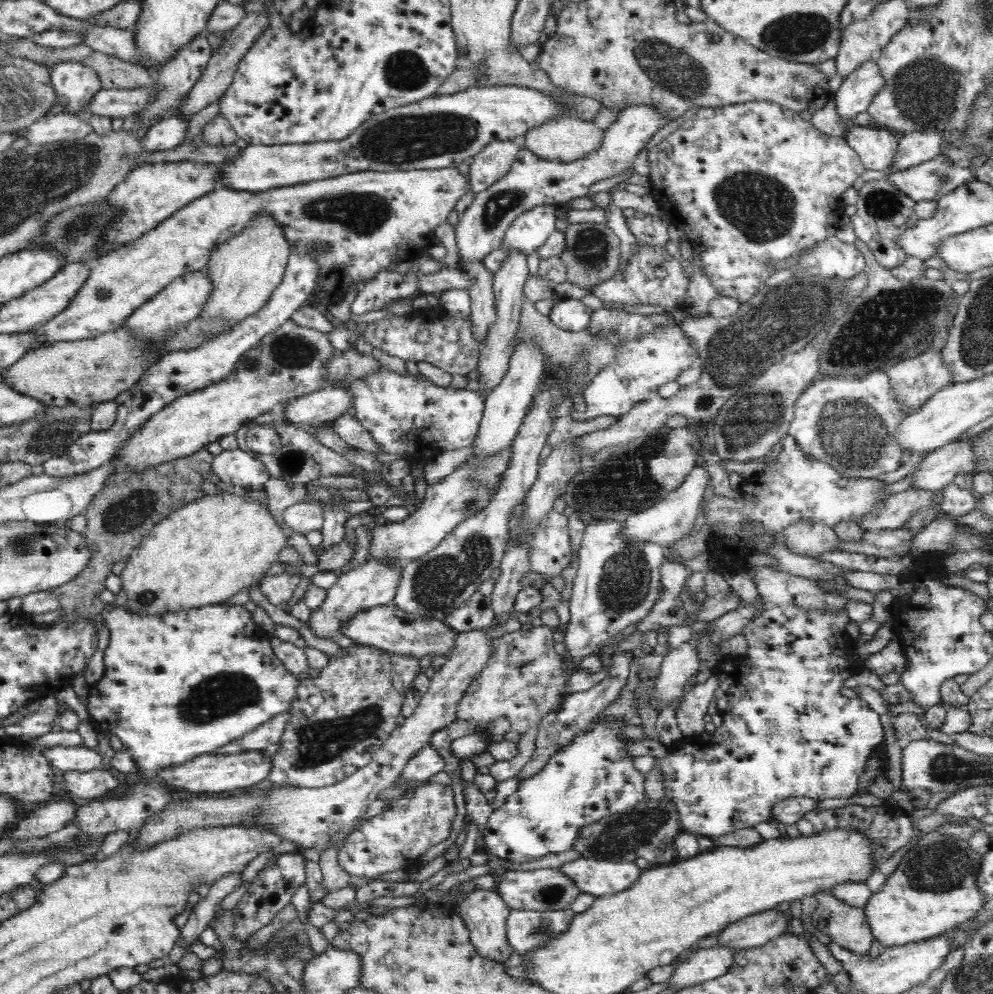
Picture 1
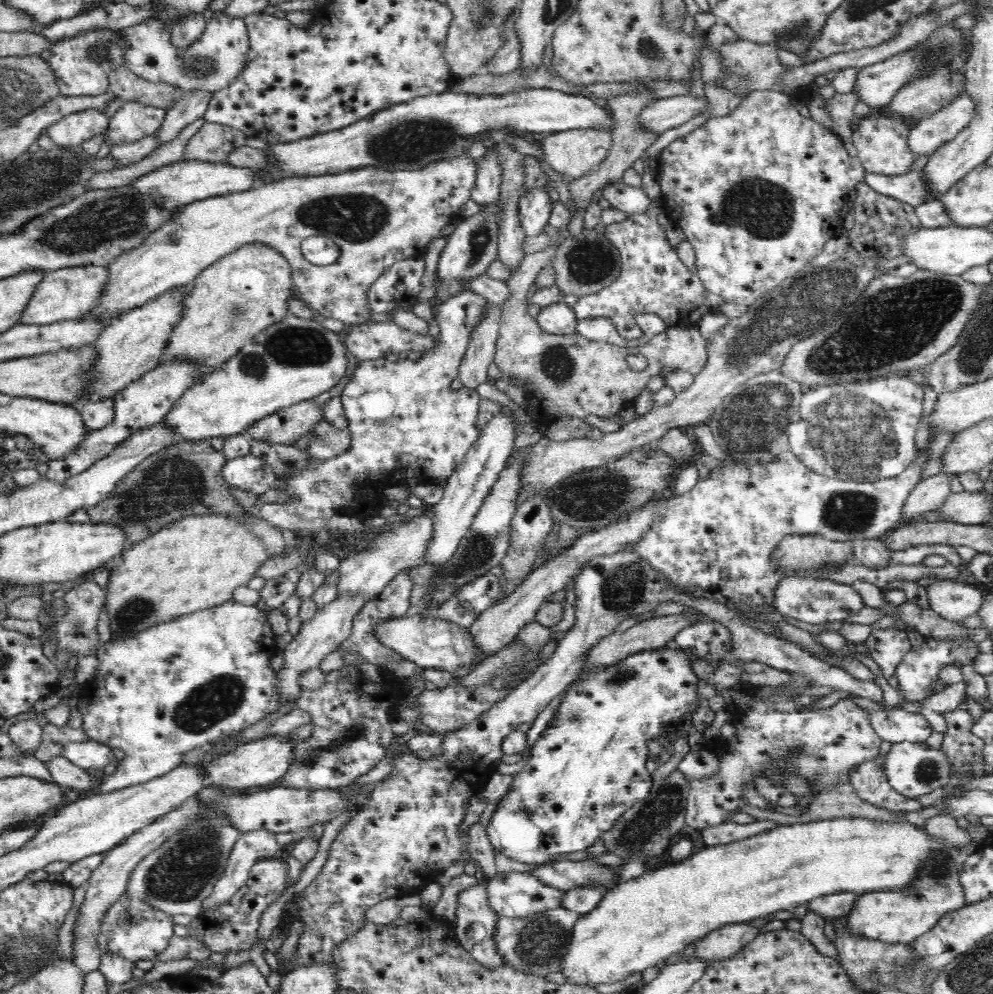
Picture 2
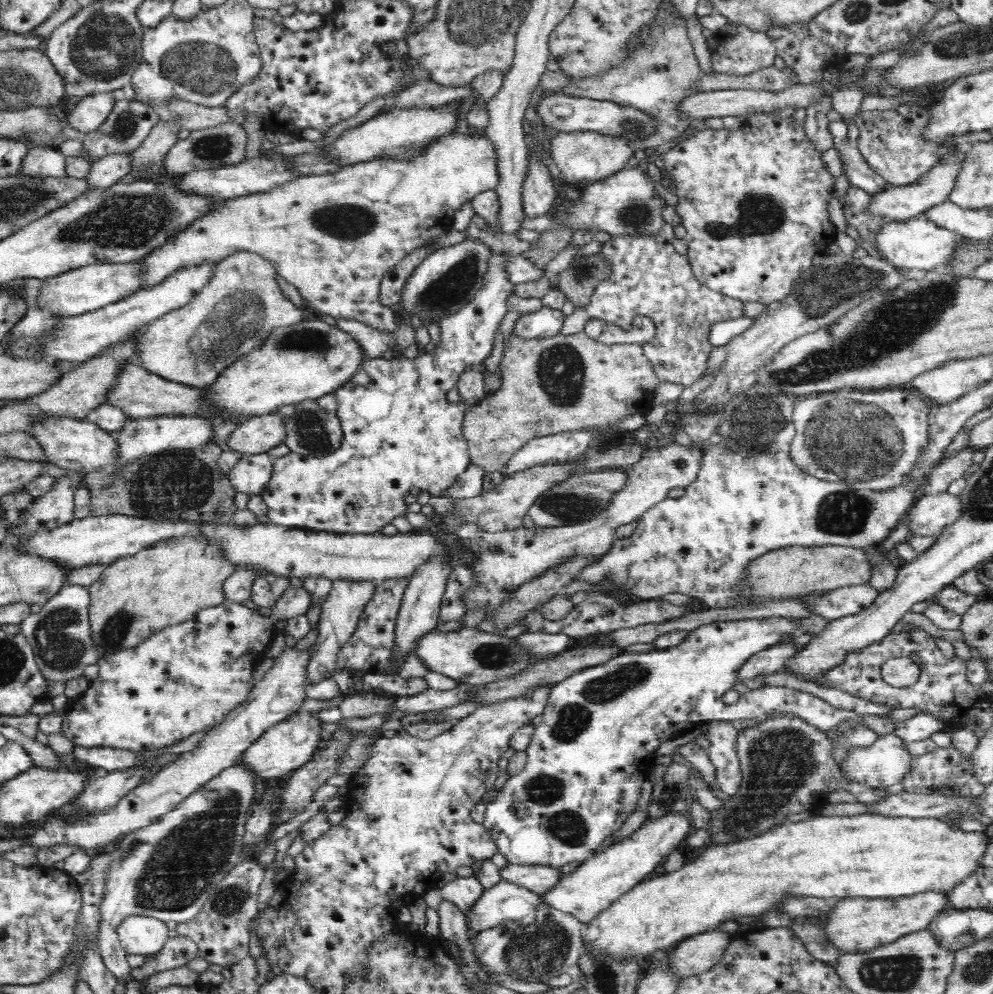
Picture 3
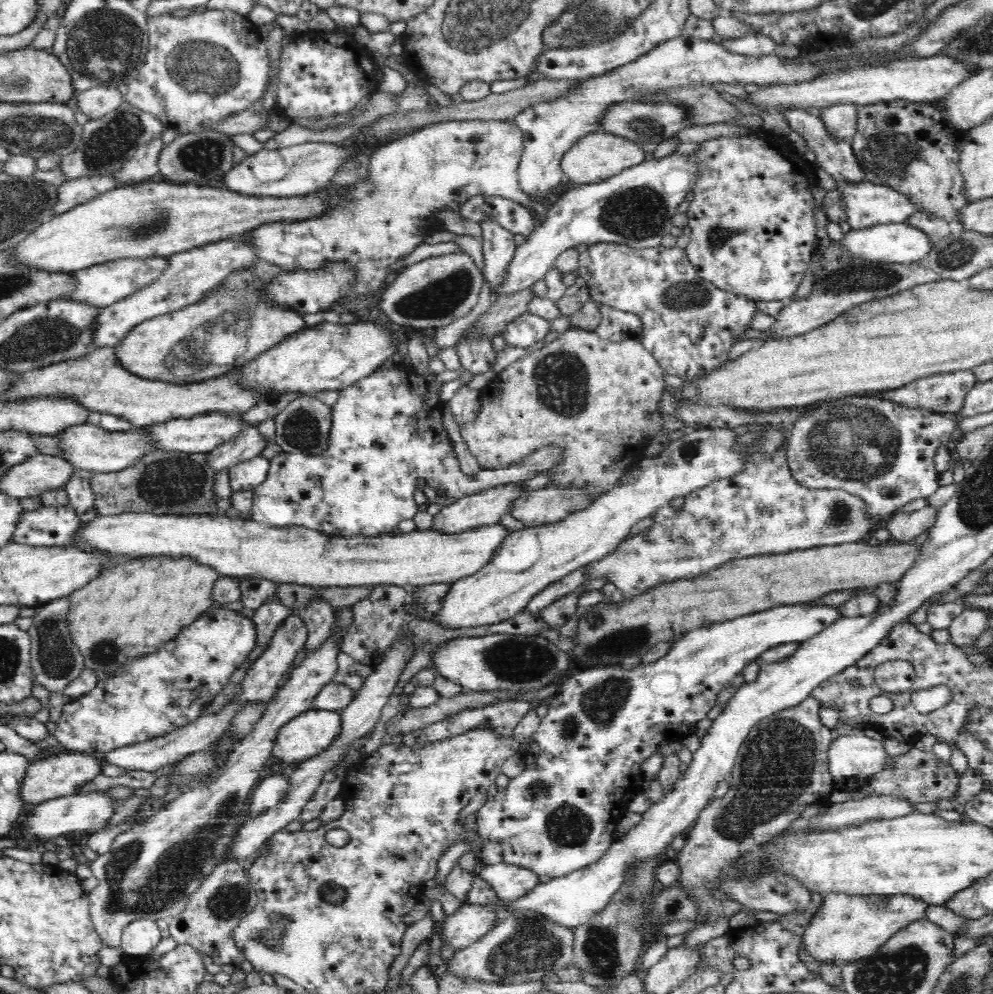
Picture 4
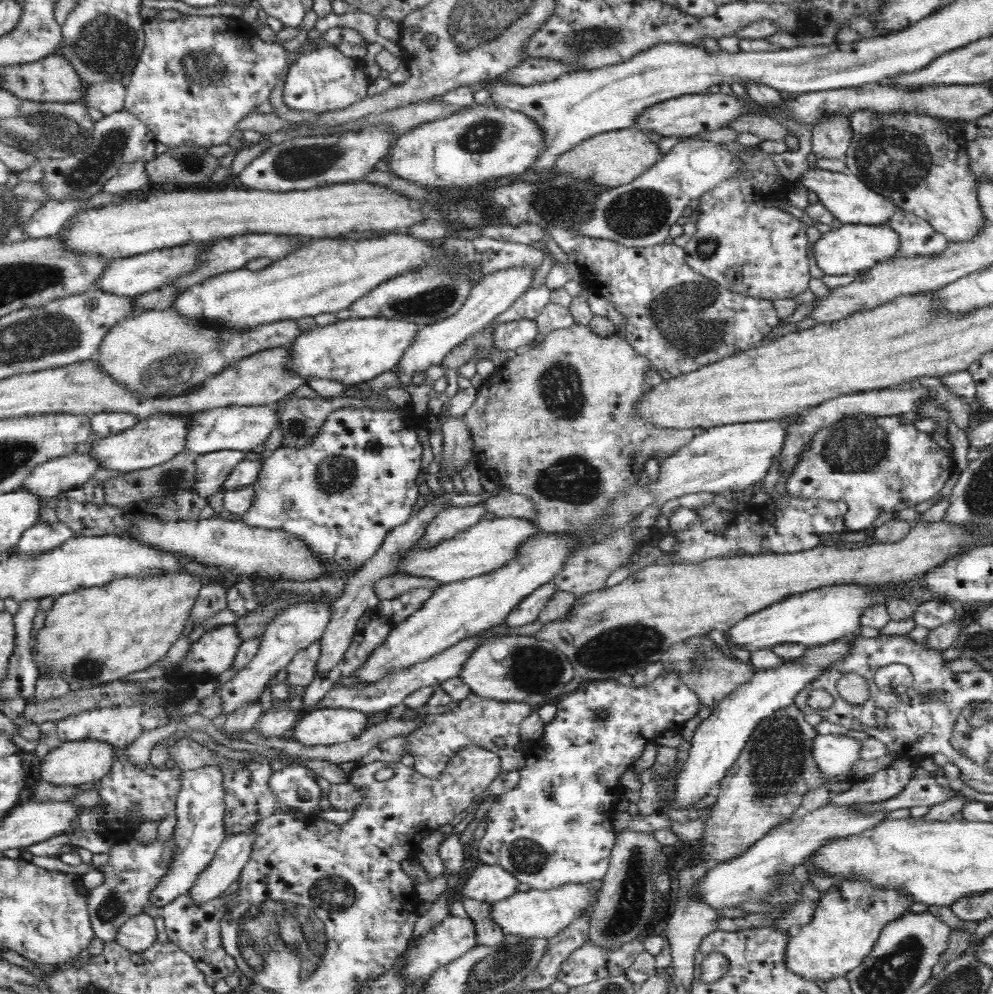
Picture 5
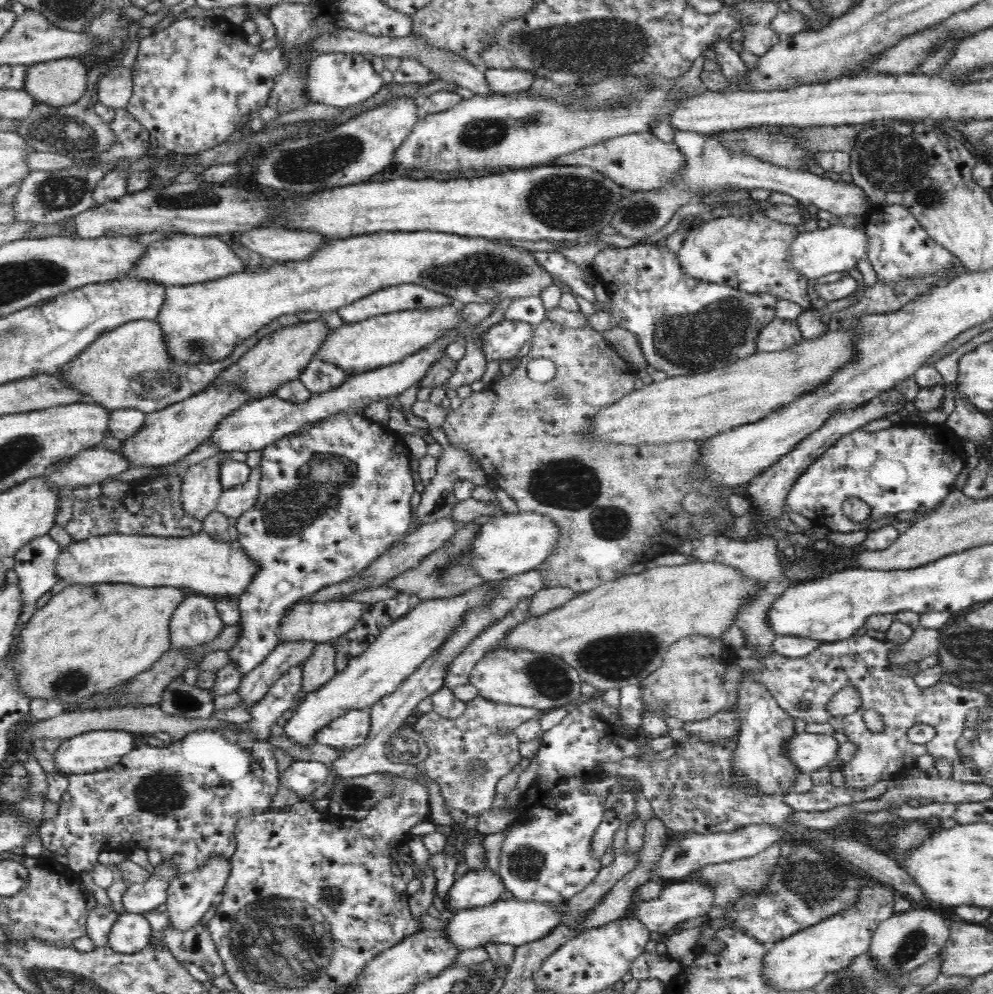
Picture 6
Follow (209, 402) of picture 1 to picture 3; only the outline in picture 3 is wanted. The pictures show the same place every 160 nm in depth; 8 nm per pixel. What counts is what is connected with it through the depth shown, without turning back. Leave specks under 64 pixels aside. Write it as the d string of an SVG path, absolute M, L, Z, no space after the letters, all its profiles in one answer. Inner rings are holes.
M320 318L316 320L302 321L298 324L293 324L287 327L276 328L275 331L272 331L268 338L262 343L262 346L255 351L252 351L248 356L244 356L244 358L240 358L236 362L236 364L232 364L232 366L228 366L225 368L219 379L216 380L214 384L209 386L207 389L207 394L209 394L209 402L213 402L213 404L217 404L217 408L221 408L221 416L216 418L210 418L212 421L217 421L220 418L222 420L226 420L227 418L236 418L236 416L240 416L243 420L251 419L255 416L267 415L270 413L274 413L280 406L286 406L286 404L296 404L296 402L300 402L302 400L308 399L317 399L321 396L327 395L328 393L334 393L337 388L344 386L362 367L362 364L366 362L366 358L364 357L364 351L361 347L361 344L352 338L347 332L340 330L336 324L327 324L322 321Z

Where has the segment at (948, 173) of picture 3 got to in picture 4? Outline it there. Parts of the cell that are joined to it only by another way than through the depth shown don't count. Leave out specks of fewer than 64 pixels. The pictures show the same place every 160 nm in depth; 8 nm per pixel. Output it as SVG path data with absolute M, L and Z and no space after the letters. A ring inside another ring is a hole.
M835 178L834 181L834 189L840 193L840 200L844 203L847 217L845 227L853 230L869 228L873 225L902 223L917 212L916 205L910 202L908 197L901 195L893 188L869 183L864 178L858 182L835 180Z

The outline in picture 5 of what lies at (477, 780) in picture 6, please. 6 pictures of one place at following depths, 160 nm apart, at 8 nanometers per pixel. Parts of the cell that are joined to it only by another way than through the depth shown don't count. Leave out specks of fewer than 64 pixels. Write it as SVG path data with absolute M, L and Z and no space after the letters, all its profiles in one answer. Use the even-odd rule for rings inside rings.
M474 695L459 702L456 708L440 714L418 714L420 726L407 736L410 750L415 759L415 769L422 776L439 779L446 770L450 759L465 746L480 746L500 757L500 772L519 770L526 766L527 755L519 749L521 741L520 723L533 714L532 706L520 702L502 702ZM502 736L505 745L498 748L494 738Z

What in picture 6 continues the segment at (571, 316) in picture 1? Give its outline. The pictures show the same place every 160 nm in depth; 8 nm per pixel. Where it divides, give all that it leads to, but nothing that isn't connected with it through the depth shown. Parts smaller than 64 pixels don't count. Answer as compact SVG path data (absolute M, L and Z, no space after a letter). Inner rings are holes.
M503 319L480 334L480 345L487 363L500 360L514 362L522 346L534 336L533 325Z

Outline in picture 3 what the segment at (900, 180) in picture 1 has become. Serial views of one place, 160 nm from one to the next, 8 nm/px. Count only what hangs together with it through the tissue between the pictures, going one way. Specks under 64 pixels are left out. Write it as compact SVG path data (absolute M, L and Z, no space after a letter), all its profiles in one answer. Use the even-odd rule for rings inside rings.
M829 122L829 131L833 136L833 148L838 151L842 161L842 174L847 177L850 185L866 191L869 195L876 194L889 185L869 167L860 150L852 144L844 122Z

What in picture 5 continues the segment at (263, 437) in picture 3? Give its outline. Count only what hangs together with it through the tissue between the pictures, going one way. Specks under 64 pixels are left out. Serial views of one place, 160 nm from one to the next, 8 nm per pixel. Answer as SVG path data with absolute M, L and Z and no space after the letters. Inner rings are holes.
M225 450L198 455L192 492L209 500L210 496L223 488L228 474L240 460L244 459L246 451Z

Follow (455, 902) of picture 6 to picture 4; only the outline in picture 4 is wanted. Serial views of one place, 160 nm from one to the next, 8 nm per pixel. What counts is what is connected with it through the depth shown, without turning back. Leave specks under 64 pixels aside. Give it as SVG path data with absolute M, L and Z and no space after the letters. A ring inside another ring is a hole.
M511 864L486 865L477 875L492 887L496 896L503 901L510 901L528 894L538 886L538 875L525 868Z

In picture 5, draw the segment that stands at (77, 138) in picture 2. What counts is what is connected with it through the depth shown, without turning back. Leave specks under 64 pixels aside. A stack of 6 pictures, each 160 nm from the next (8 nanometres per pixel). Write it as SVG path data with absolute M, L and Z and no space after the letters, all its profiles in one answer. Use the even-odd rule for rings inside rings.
M112 80L86 87L85 96L88 107L109 116L125 109L127 91L122 81Z

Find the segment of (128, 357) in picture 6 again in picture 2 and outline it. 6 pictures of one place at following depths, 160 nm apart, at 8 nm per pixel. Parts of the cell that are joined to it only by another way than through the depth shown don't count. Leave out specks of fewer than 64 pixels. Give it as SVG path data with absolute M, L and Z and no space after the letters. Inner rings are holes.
M242 245L242 248L212 263L212 266L205 268L195 278L190 286L190 292L184 296L180 320L172 326L168 334L168 344L162 352L159 366L192 362L198 367L198 376L194 378L194 382L200 382L228 360L232 360L247 342L264 332L266 327L284 320L289 313L288 299L293 294L295 291L288 261L278 251L266 245Z

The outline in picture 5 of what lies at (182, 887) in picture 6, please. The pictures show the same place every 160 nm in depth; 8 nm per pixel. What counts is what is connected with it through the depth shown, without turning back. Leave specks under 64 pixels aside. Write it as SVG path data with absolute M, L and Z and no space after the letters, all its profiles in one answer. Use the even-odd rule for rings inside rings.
M248 831L227 838L212 856L210 864L198 872L192 888L188 890L186 895L190 895L192 903L199 905L219 897L238 880L252 848L253 834Z

